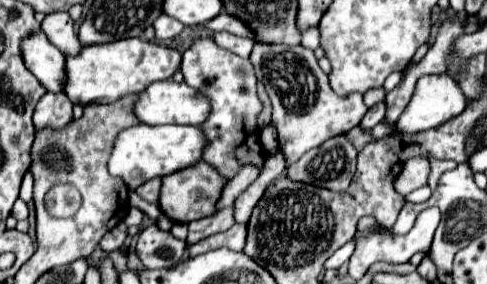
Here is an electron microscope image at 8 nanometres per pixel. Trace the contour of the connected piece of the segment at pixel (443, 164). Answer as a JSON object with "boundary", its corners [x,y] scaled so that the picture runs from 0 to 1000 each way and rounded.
{"boundary":[[[885,560],[885,616],[881,616],[881,658],[885,673],[897,665],[897,644],[901,644],[901,623],[906,609],[922,602],[922,595],[934,595],[938,574],[934,567],[901,567],[901,560]]]}

